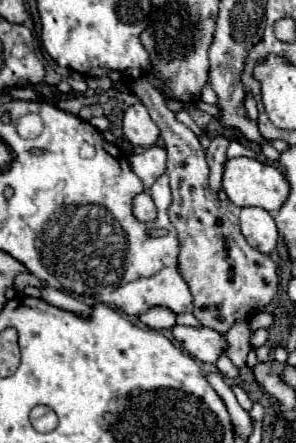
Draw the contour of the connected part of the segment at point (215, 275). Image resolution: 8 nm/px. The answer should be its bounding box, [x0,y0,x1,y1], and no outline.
[132,78,278,334]

